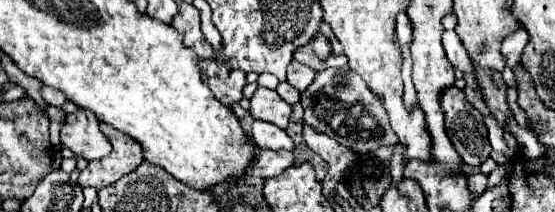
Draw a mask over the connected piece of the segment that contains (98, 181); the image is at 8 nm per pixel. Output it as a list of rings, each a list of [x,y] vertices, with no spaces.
[[[104,122],[100,124],[100,128],[112,142],[112,152],[100,160],[88,162],[88,166],[78,176],[80,186],[104,188],[108,184],[114,184],[116,180],[120,180],[120,176],[132,172],[138,164],[144,162],[142,146],[134,142],[134,138],[120,134],[116,128],[110,128]]]

